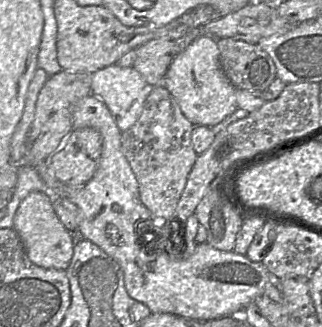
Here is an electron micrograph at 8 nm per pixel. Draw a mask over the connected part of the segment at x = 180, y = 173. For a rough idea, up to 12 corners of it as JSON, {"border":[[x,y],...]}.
{"border":[[155,85],[122,149],[161,249],[198,156],[194,125]]}

